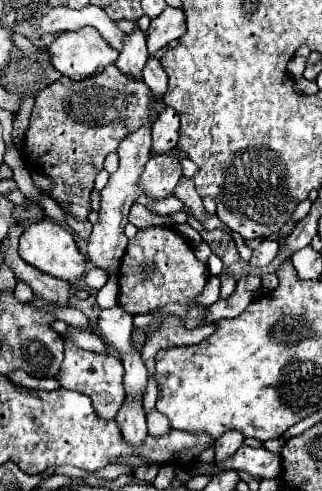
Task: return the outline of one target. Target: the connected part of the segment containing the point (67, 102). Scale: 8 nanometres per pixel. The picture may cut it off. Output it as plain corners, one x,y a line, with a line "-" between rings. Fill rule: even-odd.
109,65
107,69
103,69
103,73
87,77
83,81
71,81
69,77
61,77
47,89
39,91
35,97
35,107
29,117
29,129
25,133
23,155
27,155
29,163
37,165
39,171
53,181
49,197
55,199
77,221
85,221
91,213
91,193
95,187
95,177
103,169
105,157
111,151
117,151
123,137
155,119
151,107
153,95
143,79
135,81
133,77
119,73
117,65

